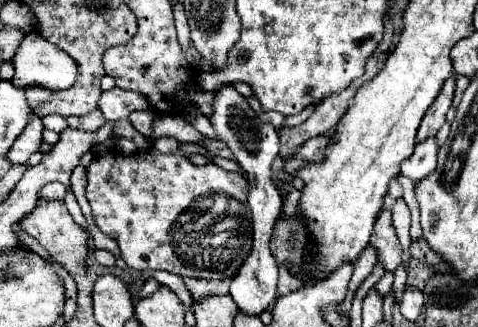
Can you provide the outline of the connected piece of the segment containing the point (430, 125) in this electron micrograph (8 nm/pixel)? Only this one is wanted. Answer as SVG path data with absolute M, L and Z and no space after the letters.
M450 76L444 86L442 86L442 92L438 94L438 98L434 100L432 108L428 108L426 116L424 116L424 124L420 124L418 128L418 136L416 140L422 142L426 140L428 136L436 136L436 132L442 128L442 124L446 122L446 112L452 104L452 98L454 98L454 86L456 86L456 78Z

